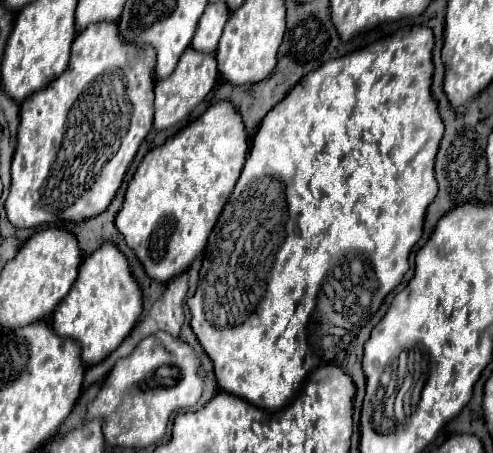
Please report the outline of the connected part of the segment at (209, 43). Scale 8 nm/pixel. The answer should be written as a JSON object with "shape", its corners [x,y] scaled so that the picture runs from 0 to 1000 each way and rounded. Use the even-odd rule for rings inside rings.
{"shape":[[[454,4],[422,9],[402,49],[402,62],[398,62],[398,75],[389,88],[389,106],[406,110],[414,119],[434,119],[462,35],[467,35],[467,22]]]}

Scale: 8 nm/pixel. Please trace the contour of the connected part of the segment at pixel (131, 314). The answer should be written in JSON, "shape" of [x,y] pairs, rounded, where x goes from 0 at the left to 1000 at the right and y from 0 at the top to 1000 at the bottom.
{"shape":[[[211,539],[195,556],[174,565],[162,583],[150,631],[110,684],[105,724],[122,742],[154,751],[162,759],[162,786],[170,804],[187,808],[211,795],[247,759],[247,751],[272,724],[284,689],[288,645],[268,614],[252,561],[231,539]]]}

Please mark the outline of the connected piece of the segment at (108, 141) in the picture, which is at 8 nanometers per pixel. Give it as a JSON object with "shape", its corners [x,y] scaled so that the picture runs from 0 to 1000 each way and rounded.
{"shape":[[[195,49],[166,66],[150,97],[138,155],[101,190],[57,212],[41,234],[41,278],[24,353],[24,415],[12,437],[12,472],[37,503],[77,490],[166,490],[207,472],[272,353],[288,309],[308,283],[312,225],[312,115],[252,97],[235,75],[235,49]]]}

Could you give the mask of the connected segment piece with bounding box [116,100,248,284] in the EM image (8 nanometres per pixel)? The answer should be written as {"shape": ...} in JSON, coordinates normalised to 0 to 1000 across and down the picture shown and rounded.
{"shape":[[[462,221],[426,234],[398,269],[341,305],[329,322],[304,331],[284,358],[264,397],[243,468],[235,472],[235,503],[247,512],[256,539],[276,556],[296,605],[316,623],[341,623],[357,605],[373,605],[394,570],[402,570],[422,534],[422,521],[475,419],[479,397],[495,371],[503,340],[503,300],[487,252]]]}

